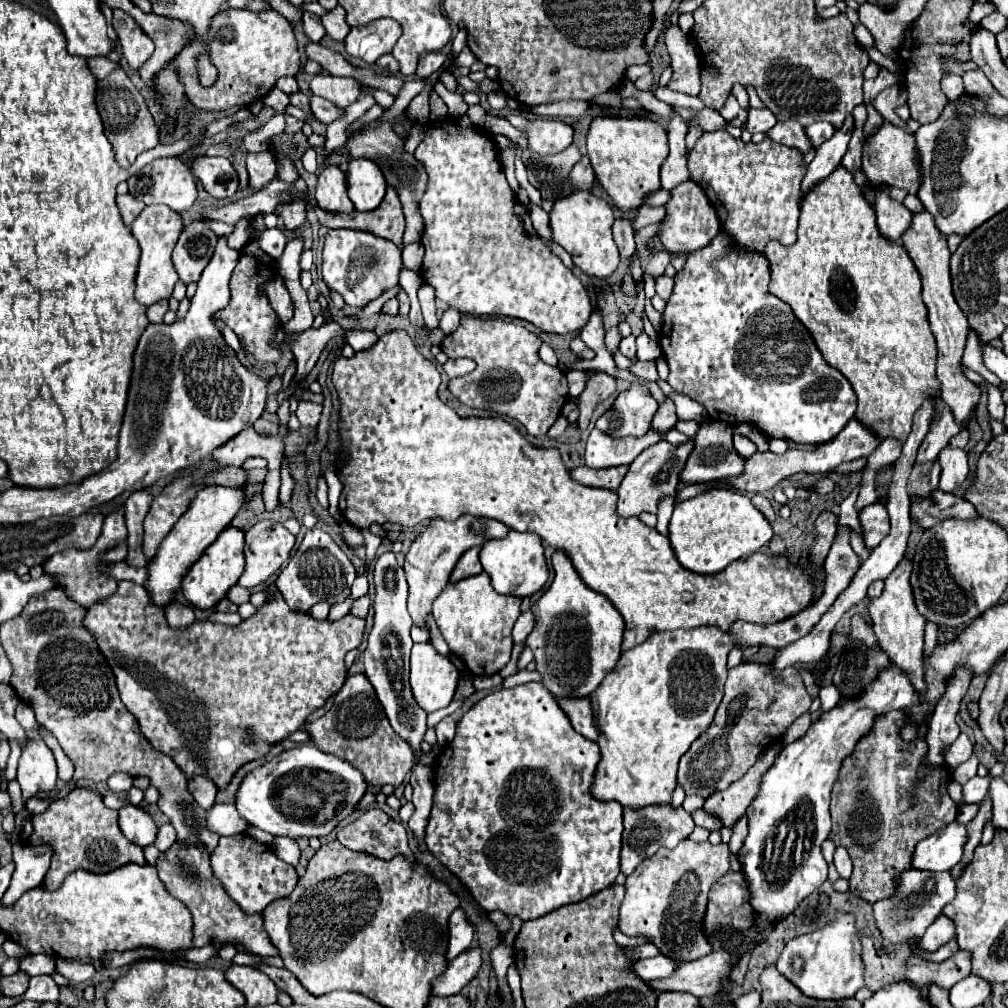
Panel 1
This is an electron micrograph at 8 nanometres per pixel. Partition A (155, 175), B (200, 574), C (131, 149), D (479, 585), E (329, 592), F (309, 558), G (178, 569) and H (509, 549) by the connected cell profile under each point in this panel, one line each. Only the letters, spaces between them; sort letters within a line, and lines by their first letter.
A
B
C
D
E F
G
H

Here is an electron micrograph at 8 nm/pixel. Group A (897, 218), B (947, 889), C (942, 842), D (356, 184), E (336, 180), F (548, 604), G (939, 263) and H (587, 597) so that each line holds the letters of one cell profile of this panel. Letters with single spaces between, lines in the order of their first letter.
A
B
C
D
E
F H
G

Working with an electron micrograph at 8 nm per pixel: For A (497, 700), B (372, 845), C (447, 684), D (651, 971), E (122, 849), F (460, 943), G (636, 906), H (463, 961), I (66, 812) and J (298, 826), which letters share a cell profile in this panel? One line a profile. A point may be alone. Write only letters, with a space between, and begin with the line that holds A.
A
B
C
D
E I
F
G
H
J

